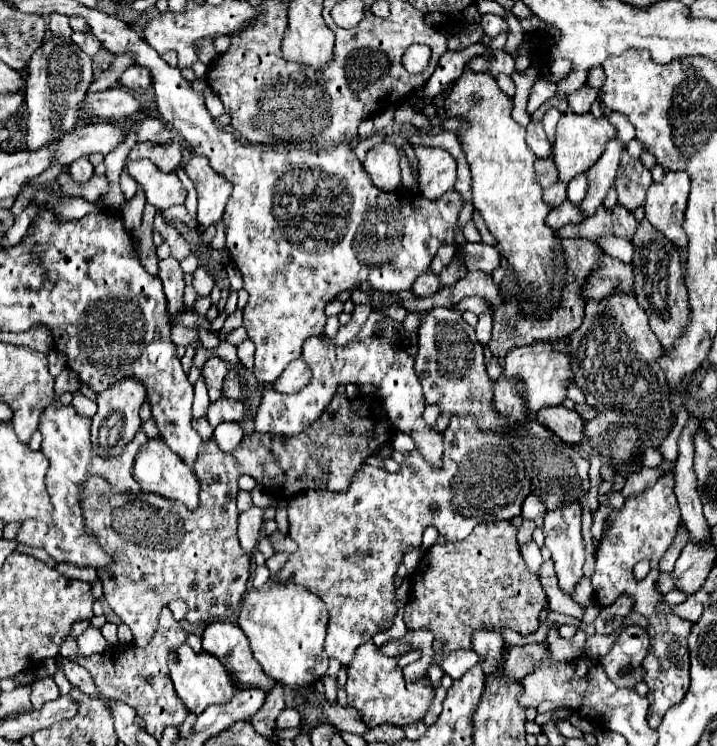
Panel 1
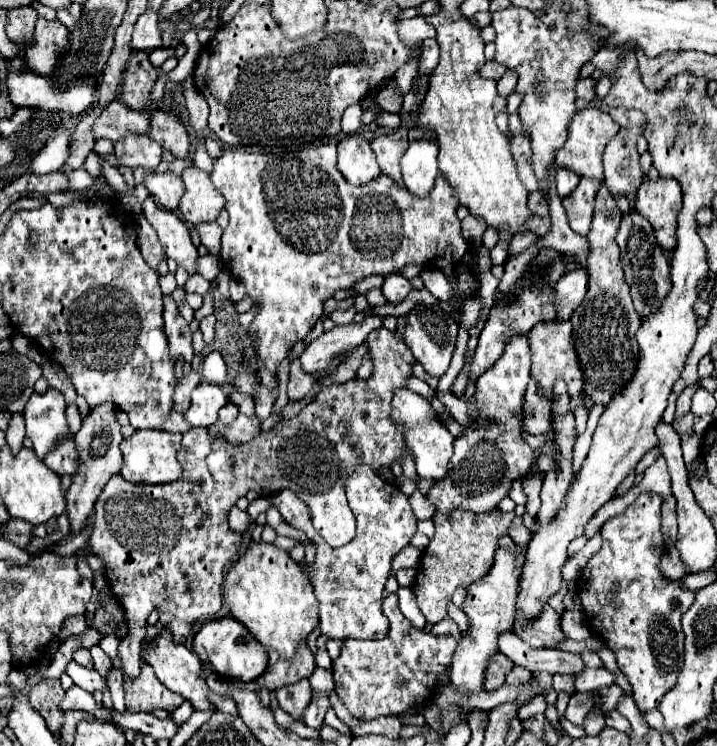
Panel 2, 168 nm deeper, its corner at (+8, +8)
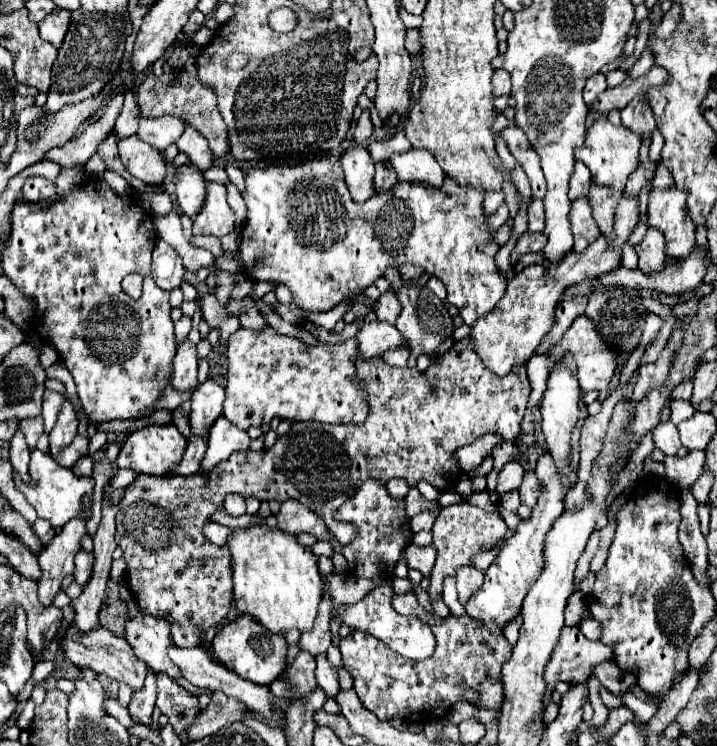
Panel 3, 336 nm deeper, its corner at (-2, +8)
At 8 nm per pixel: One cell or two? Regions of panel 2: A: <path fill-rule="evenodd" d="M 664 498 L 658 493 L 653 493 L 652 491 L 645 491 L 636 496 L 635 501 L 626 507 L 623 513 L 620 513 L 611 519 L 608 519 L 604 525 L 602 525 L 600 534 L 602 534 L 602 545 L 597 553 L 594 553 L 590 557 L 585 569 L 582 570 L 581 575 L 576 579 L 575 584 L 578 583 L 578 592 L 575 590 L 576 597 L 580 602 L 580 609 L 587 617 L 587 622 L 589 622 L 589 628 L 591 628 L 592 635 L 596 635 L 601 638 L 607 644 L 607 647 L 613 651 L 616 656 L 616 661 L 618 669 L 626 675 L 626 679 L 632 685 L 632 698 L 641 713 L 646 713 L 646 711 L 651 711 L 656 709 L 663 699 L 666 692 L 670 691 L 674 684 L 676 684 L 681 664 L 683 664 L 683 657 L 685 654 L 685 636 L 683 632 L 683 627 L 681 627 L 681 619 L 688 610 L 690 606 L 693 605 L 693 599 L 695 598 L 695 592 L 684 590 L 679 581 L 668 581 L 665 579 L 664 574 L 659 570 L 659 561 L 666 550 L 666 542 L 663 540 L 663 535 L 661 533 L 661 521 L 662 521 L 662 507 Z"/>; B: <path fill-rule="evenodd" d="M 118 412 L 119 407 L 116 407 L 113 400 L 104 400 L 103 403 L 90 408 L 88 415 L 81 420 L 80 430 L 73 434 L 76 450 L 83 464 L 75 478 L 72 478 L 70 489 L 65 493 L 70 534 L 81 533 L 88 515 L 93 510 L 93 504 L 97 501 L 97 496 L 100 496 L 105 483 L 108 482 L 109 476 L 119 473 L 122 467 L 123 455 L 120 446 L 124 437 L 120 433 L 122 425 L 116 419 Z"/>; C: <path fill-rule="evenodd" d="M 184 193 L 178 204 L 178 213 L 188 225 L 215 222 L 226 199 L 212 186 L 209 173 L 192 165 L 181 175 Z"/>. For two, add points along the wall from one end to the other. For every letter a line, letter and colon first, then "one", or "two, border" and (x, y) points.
A: one
B: one
C: one

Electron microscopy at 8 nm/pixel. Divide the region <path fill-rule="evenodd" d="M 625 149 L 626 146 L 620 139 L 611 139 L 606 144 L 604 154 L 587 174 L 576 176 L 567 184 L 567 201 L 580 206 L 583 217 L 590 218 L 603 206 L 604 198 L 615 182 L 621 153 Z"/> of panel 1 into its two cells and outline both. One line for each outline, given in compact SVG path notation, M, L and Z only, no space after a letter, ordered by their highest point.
M611 139L606 144L604 154L587 171L588 188L586 196L584 196L582 203L579 205L580 211L583 211L583 217L590 218L591 215L595 215L599 207L603 206L604 198L615 182L621 153L625 149L626 146L620 139Z
M581 174L570 180L567 184L567 201L571 201L576 205L582 203L584 196L586 196L588 188L587 174Z

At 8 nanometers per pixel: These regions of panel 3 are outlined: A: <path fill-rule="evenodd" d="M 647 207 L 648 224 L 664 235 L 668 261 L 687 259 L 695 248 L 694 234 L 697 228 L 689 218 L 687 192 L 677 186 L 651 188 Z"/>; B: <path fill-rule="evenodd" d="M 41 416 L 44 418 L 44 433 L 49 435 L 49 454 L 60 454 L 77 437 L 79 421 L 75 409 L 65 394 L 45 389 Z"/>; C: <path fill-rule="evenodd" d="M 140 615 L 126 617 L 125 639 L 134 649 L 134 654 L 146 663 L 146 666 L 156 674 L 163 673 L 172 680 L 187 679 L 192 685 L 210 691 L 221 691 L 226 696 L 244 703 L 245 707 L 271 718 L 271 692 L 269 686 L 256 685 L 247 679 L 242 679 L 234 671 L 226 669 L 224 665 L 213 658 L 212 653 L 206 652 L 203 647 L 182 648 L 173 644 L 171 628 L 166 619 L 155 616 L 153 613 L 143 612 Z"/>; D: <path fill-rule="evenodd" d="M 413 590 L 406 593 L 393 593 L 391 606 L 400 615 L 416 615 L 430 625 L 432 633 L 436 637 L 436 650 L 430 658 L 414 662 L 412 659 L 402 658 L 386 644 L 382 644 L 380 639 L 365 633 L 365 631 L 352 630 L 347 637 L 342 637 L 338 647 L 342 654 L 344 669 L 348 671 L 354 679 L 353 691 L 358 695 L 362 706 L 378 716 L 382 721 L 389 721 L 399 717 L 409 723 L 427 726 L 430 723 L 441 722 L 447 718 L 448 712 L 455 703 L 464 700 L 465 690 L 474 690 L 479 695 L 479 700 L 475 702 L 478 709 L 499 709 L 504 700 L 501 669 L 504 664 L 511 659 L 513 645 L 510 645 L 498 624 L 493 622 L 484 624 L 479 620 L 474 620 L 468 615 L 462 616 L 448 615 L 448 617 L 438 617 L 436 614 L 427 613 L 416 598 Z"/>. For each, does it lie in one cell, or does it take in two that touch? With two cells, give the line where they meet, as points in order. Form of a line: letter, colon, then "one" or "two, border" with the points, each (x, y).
A: one
B: two, border (65, 398), (57, 412), (57, 417), (49, 434)
C: two, border (172, 644), (166, 648), (166, 654), (182, 678)
D: one

